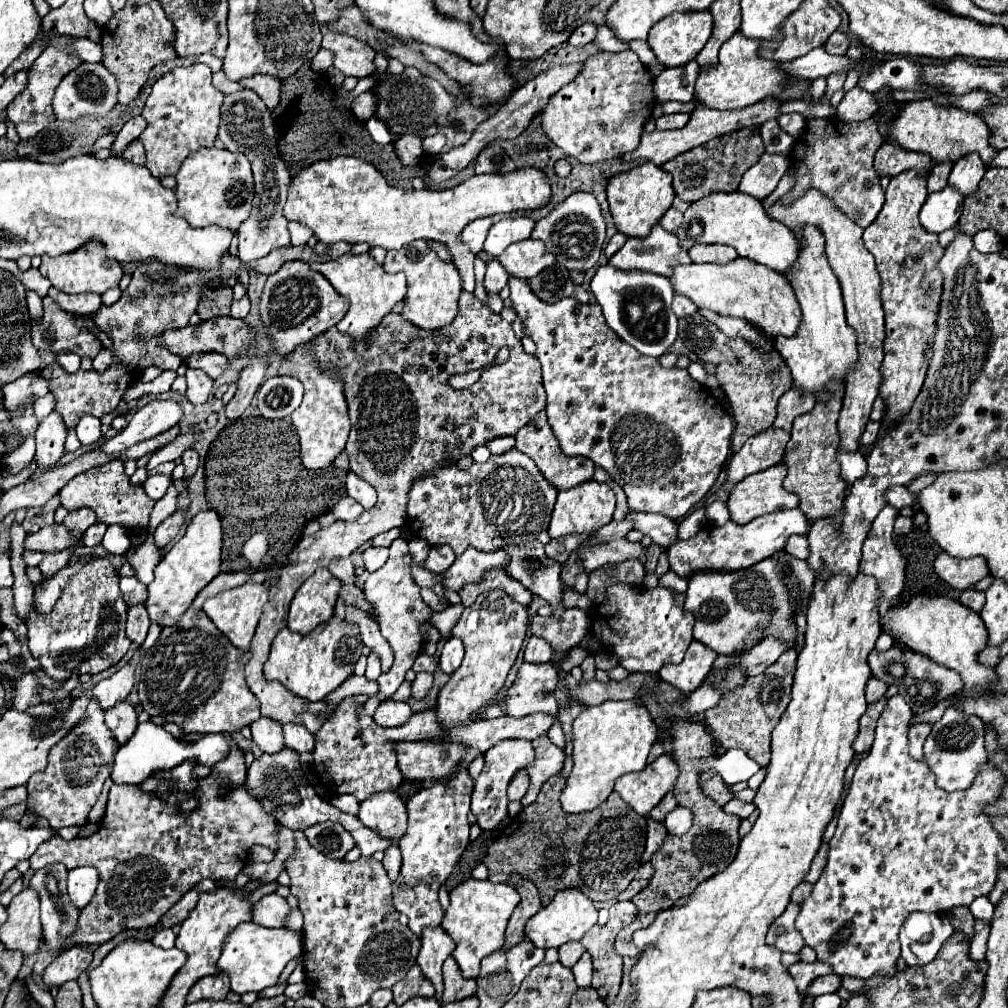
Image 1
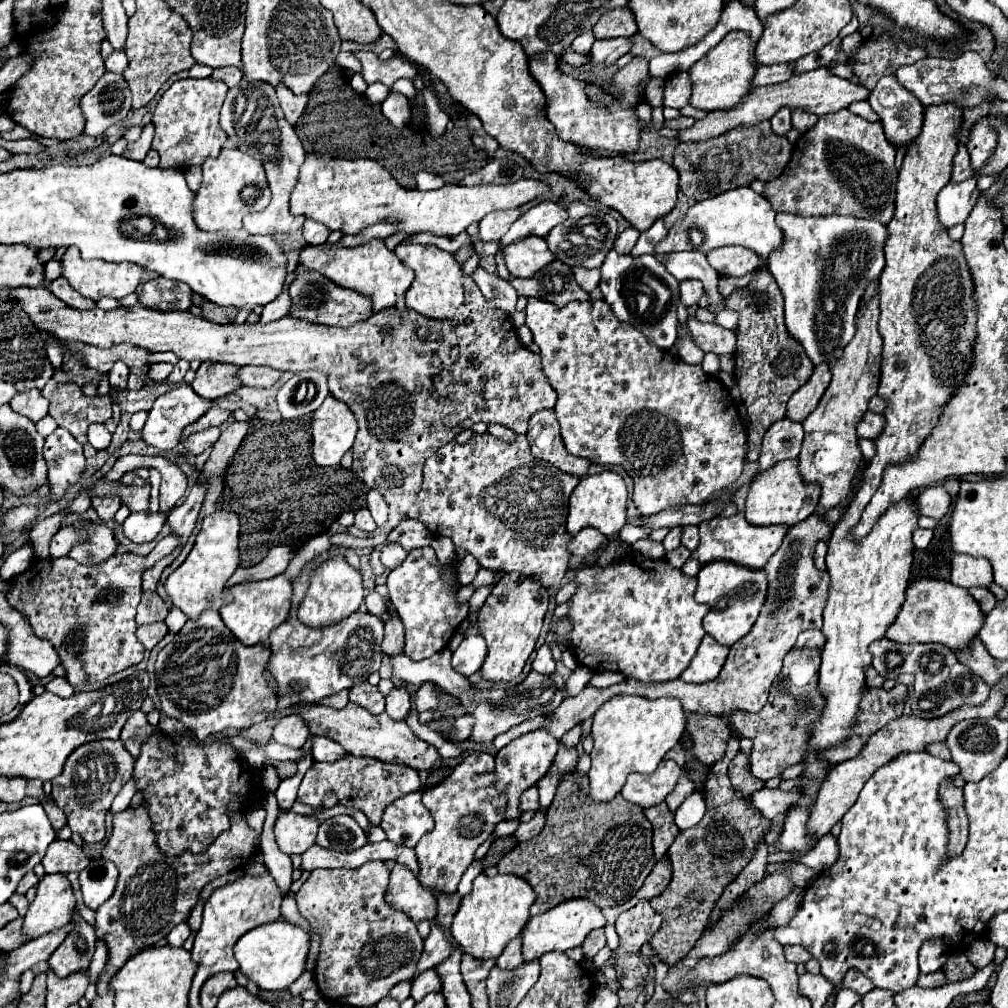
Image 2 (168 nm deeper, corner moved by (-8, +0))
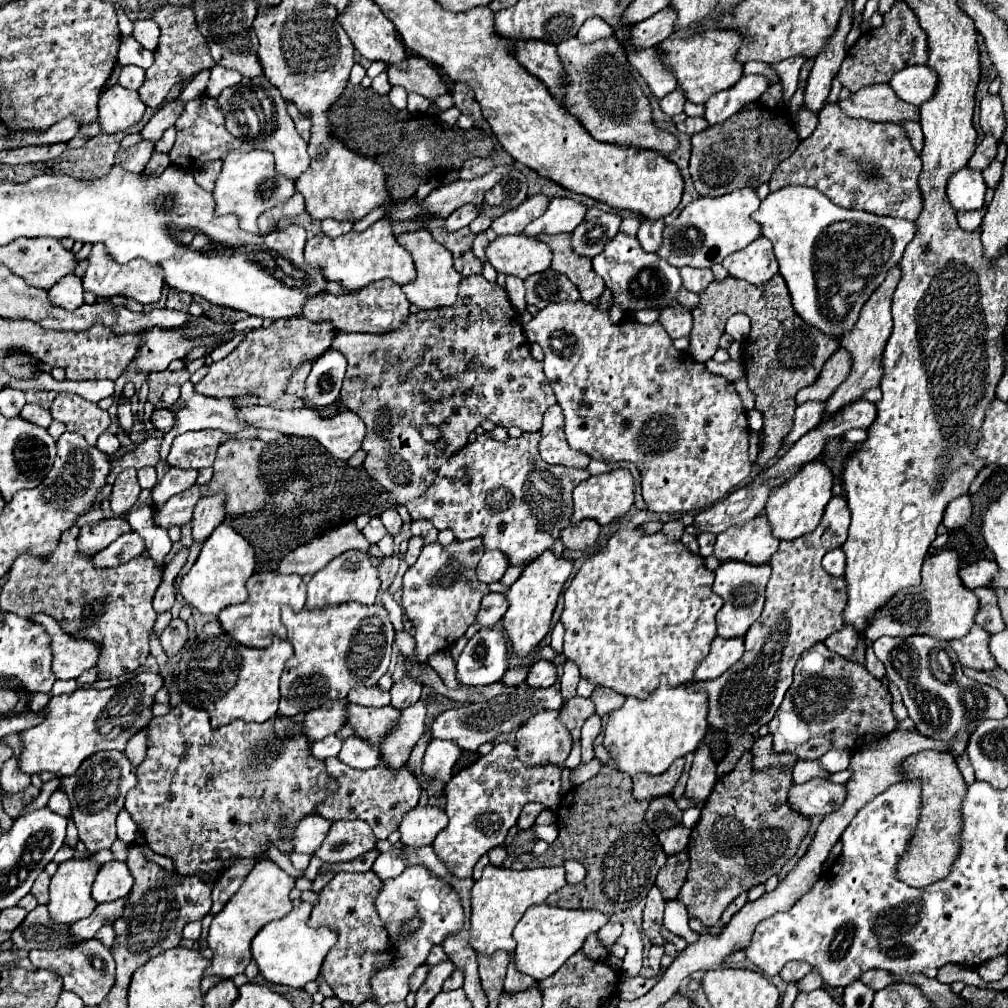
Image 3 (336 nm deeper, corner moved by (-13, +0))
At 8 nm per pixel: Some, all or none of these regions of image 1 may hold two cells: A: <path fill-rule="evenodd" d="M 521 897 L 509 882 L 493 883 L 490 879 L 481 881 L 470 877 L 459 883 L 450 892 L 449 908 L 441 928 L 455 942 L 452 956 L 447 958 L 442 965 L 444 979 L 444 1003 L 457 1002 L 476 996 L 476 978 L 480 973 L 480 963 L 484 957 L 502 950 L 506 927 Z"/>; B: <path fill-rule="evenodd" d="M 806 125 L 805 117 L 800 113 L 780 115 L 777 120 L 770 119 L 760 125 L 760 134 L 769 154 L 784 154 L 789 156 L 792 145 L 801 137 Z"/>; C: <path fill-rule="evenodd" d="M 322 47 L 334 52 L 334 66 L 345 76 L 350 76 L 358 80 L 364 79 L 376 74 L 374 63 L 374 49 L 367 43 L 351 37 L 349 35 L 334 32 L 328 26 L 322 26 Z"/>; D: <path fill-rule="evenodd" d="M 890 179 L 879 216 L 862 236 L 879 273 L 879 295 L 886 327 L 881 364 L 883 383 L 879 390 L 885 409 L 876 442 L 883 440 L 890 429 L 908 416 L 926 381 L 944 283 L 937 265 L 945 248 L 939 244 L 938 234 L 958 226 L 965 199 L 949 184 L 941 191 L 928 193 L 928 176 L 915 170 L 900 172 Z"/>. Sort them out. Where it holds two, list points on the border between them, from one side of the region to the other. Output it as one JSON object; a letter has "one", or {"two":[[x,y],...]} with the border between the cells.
{"A":{"two":[[452,955],[460,972],[466,978],[475,978]]},"B":{"two":[[777,120],[778,124],[795,140]]},"C":"one","D":{"two":[[930,193],[920,207],[918,214],[919,222],[927,230],[937,234]]}}

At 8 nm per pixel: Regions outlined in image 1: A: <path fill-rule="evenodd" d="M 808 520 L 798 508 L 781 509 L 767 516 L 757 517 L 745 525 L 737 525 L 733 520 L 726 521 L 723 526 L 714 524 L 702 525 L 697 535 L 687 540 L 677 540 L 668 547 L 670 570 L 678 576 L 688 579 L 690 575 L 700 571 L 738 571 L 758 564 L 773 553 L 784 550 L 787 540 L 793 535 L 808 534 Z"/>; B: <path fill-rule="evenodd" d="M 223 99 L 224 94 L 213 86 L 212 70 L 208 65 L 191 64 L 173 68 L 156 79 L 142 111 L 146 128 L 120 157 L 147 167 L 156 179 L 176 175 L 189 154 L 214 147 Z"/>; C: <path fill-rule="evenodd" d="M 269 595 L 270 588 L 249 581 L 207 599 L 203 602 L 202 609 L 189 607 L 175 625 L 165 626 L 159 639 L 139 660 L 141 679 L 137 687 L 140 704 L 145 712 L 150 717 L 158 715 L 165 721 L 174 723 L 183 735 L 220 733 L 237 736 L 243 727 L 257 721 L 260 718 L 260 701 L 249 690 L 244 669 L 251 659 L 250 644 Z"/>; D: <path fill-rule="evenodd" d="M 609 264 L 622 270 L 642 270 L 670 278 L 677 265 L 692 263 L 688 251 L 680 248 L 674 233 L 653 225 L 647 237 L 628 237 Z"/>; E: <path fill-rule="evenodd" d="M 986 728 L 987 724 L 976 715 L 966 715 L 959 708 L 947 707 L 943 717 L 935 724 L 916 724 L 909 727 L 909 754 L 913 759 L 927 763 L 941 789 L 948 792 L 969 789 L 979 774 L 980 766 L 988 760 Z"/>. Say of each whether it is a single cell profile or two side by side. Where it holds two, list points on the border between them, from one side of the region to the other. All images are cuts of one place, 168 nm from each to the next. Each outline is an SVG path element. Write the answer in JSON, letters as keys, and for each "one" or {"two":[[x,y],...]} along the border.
{"A":"one","B":{"two":[[138,140],[142,142],[145,151],[144,165]]},"C":{"two":[[202,607],[208,618],[234,646],[249,650]]},"D":"one","E":{"two":[[932,725],[923,743],[924,759]]}}

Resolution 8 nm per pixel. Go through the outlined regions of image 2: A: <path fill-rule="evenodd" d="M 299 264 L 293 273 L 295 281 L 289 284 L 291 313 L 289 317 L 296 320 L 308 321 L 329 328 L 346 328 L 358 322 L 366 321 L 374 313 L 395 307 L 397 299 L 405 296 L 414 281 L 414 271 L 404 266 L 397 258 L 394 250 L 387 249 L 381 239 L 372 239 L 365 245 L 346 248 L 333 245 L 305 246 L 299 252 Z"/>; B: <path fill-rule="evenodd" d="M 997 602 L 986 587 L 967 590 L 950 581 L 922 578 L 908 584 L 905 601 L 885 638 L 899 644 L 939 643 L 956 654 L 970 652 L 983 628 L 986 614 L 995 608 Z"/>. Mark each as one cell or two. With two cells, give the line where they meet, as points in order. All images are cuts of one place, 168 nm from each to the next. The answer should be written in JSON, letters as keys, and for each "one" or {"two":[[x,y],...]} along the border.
{"A":{"two":[[299,263],[320,272],[336,284],[366,296],[371,301],[373,313]]},"B":{"two":[[968,589],[969,594],[985,614]]}}

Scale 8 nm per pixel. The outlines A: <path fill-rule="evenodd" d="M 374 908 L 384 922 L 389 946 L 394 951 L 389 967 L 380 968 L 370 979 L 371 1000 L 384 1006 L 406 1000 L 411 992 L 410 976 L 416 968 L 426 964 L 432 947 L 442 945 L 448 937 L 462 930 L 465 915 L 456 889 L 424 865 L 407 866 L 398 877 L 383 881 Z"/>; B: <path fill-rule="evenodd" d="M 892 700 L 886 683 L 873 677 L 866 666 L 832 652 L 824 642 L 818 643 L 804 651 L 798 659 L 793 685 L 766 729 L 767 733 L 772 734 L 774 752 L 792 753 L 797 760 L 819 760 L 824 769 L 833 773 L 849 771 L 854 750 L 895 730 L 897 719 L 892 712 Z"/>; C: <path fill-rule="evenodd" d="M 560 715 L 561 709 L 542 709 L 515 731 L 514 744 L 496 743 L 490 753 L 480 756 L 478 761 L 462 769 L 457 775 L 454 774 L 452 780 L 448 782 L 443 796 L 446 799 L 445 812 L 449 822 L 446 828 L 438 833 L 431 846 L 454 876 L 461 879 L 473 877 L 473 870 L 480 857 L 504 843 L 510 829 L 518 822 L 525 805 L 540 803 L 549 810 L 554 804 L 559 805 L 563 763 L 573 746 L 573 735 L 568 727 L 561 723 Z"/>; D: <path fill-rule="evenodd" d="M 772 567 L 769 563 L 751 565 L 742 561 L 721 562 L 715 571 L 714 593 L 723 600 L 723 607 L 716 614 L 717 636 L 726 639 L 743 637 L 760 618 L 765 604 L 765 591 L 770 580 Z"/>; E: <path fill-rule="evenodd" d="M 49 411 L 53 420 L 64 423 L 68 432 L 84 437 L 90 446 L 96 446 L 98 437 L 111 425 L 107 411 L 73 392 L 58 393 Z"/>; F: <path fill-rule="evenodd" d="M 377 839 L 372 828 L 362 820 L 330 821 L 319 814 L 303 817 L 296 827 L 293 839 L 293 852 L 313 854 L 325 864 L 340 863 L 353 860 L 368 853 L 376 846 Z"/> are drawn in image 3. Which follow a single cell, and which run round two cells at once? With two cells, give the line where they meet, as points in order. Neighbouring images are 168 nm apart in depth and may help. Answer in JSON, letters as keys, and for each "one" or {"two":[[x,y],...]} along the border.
{"A":"one","B":{"two":[[852,751],[847,748],[832,748],[819,760]]},"C":{"two":[[514,743],[517,755],[526,764],[535,765],[551,762],[562,766]]},"D":"one","E":"one","F":{"two":[[333,822],[324,838],[313,854]]}}

